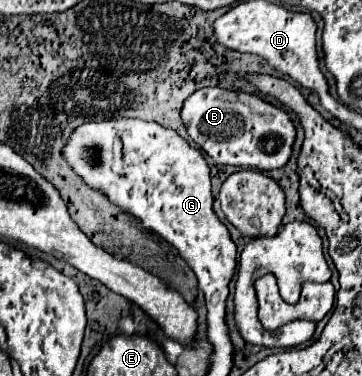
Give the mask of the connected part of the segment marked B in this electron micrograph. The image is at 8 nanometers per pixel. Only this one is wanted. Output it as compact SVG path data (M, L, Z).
M220 87L198 89L184 101L180 115L192 141L220 165L270 171L284 167L290 159L296 131L288 113L258 99L256 95Z

